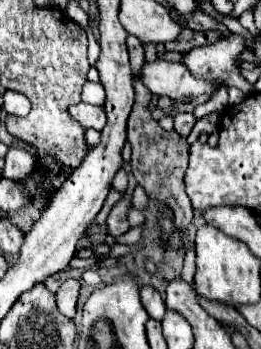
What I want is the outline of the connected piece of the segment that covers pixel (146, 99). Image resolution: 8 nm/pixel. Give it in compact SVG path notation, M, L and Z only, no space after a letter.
M127 35L127 49L129 49L129 57L131 57L133 89L135 89L135 105L133 105L133 111L131 111L129 121L127 121L127 127L129 127L127 129L127 141L133 147L133 153L131 153L133 175L135 175L137 183L147 191L147 195L151 199L157 199L157 201L165 203L167 207L171 207L177 231L182 233L183 240L188 247L184 257L181 277L195 289L193 280L196 272L195 245L194 243L190 243L184 234L191 223L191 219L193 219L193 207L191 207L191 201L189 201L187 193L185 193L185 185L183 185L183 175L185 175L187 157L189 157L189 145L187 145L185 137L179 137L179 133L175 133L175 131L163 131L161 125L151 117L149 103L153 99L153 93L143 85L141 75L139 75L141 69L143 69L143 65L145 65L143 45L141 45L141 41L135 35Z

